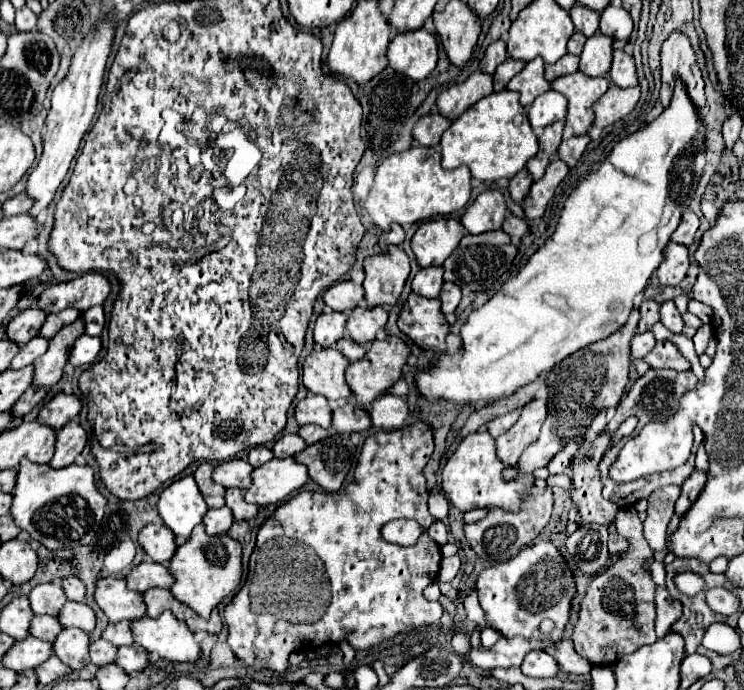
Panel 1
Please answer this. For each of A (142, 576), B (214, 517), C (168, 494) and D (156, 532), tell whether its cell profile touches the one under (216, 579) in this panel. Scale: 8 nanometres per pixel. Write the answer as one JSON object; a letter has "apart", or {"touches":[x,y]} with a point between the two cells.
{"A":{"touches":[172,576]},"B":{"touches":[211,534]},"C":{"touches":[191,532]},"D":{"touches":[173,554]}}

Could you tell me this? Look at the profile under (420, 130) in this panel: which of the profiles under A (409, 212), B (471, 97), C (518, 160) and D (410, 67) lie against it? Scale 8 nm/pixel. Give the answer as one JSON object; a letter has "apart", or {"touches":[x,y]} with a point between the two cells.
{"A":{"touches":[429,146]},"B":{"touches":[443,115]},"C":{"touches":[444,133]},"D":"apart"}

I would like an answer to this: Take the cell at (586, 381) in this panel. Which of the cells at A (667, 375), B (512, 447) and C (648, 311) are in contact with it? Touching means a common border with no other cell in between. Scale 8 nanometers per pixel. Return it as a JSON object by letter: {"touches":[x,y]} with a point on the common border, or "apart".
{"A":{"touches":[621,400]},"B":{"touches":[539,432]},"C":{"touches":[637,320]}}

